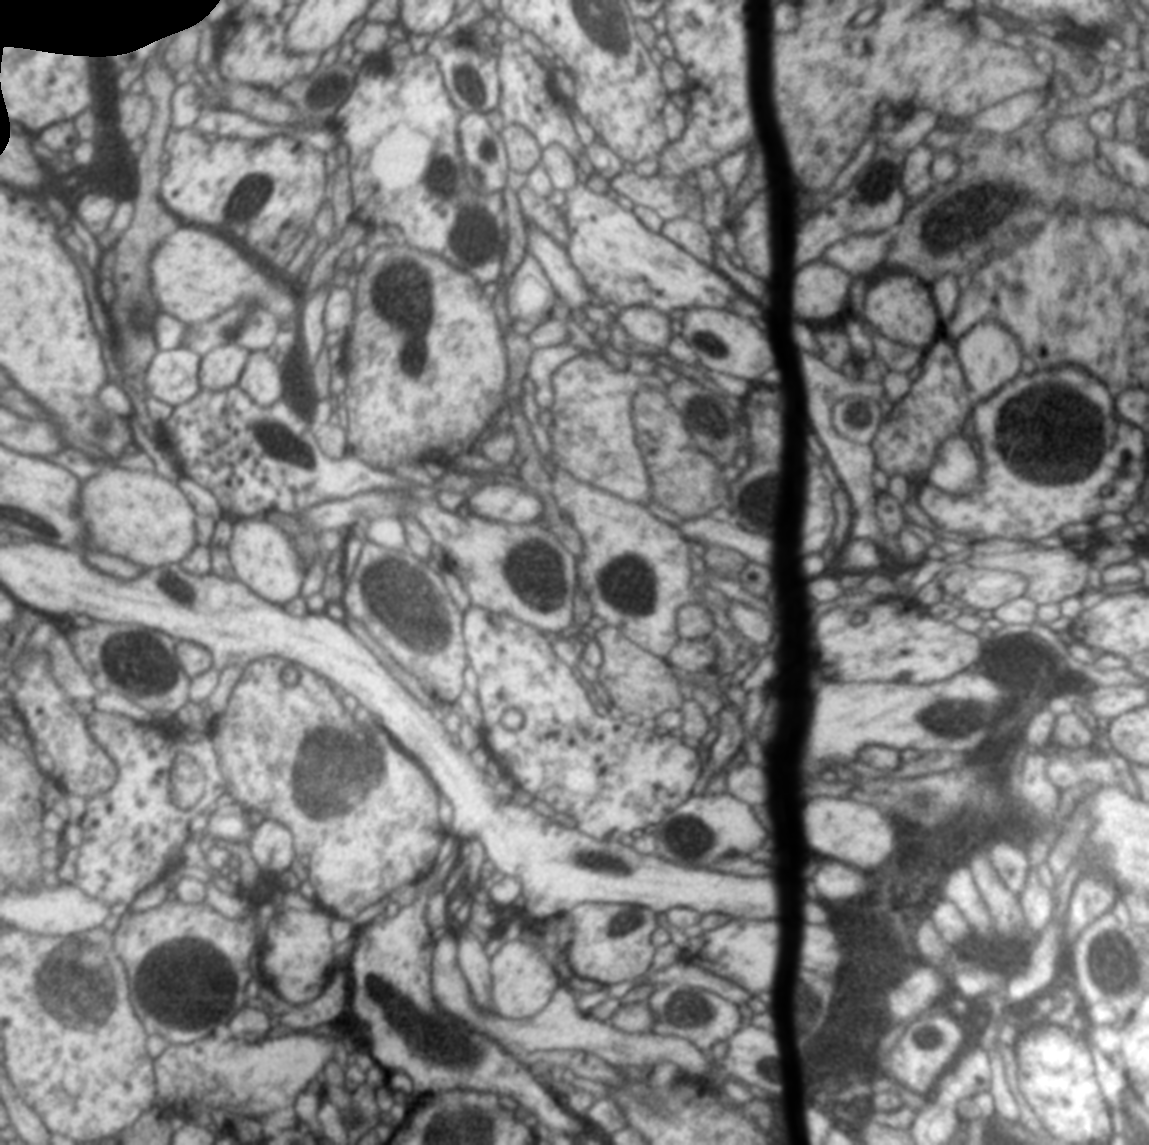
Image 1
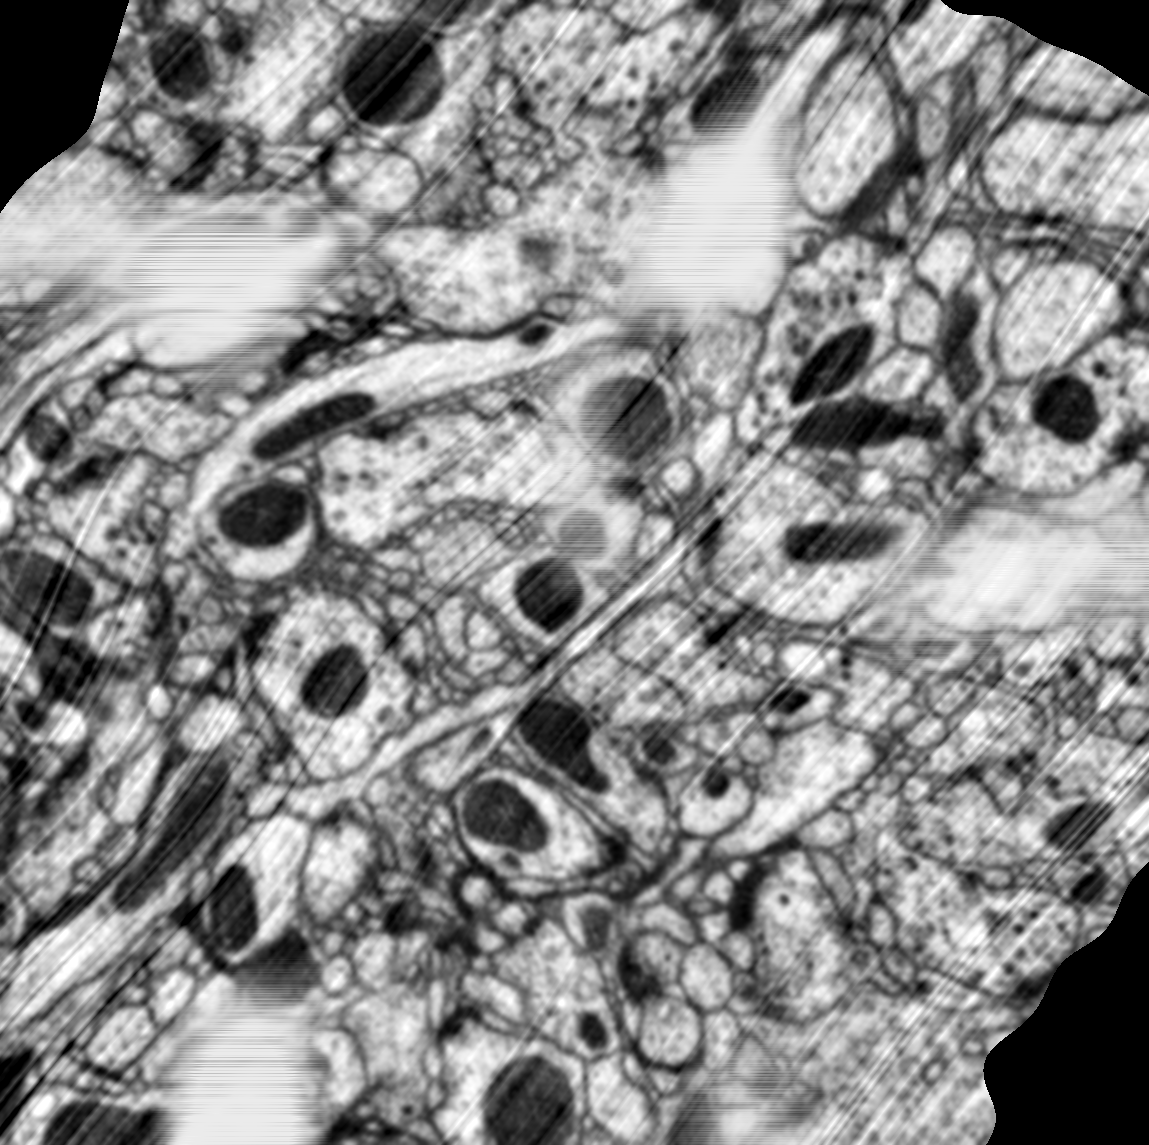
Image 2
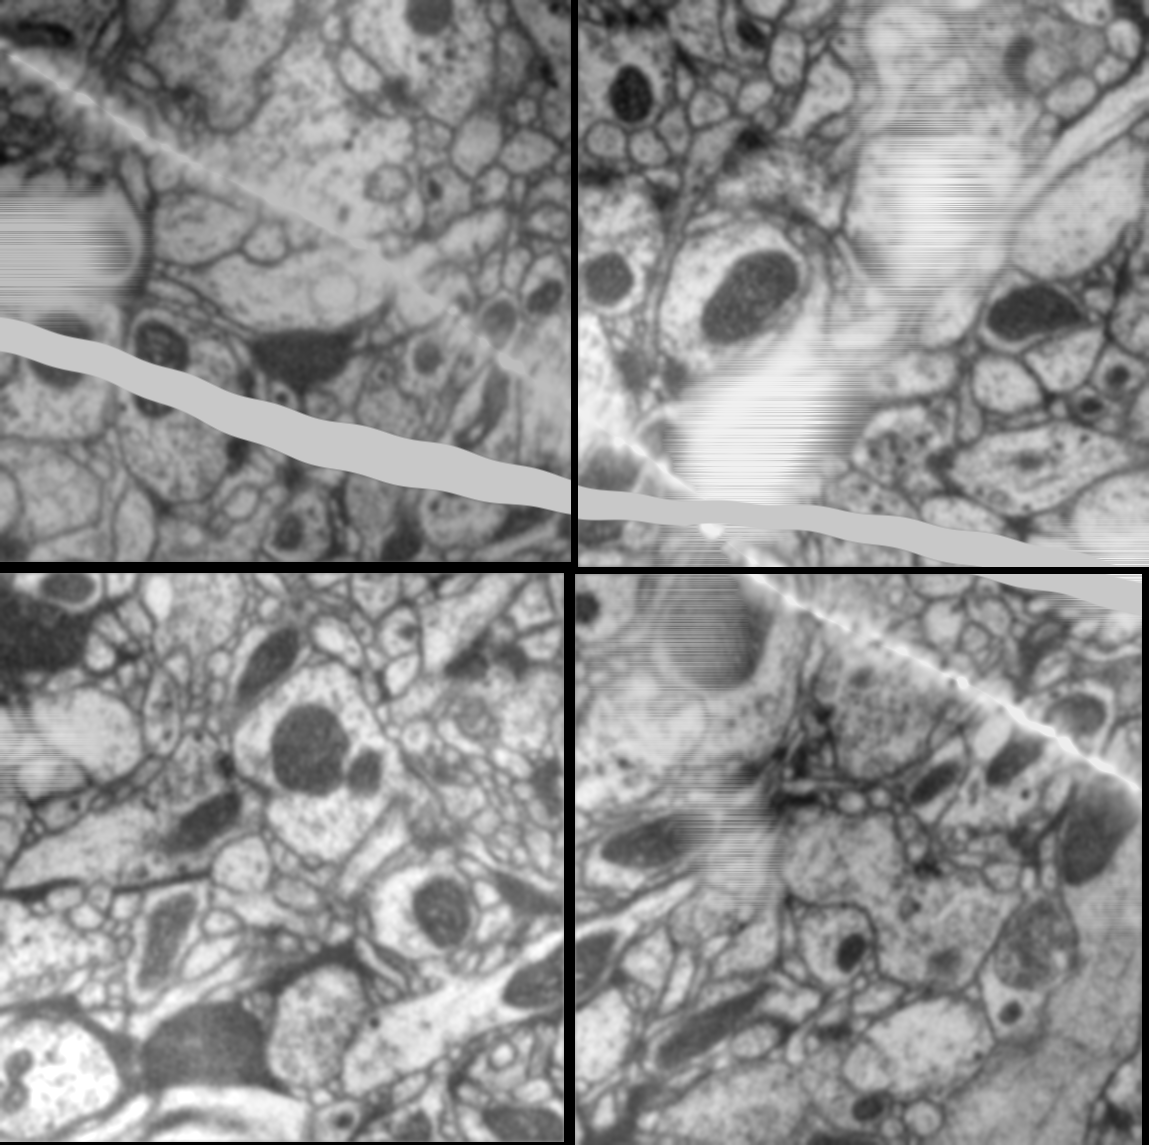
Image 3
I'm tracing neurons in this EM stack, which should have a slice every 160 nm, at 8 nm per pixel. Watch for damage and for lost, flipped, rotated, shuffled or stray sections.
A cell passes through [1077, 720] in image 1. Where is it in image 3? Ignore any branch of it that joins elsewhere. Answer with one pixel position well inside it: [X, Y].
[59, 812]

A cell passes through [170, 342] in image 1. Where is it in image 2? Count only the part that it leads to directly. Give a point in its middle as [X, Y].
[1012, 259]

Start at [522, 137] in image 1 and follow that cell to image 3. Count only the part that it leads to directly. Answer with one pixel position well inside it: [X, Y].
[646, 148]

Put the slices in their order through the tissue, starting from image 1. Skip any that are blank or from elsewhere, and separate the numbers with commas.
1, 2, 3

